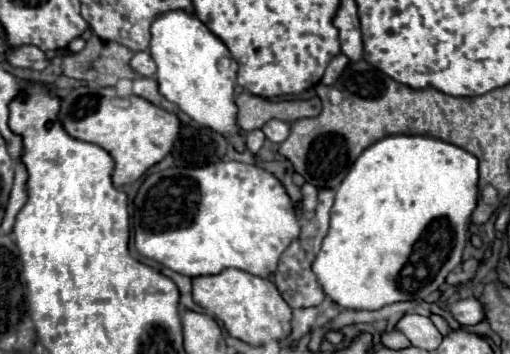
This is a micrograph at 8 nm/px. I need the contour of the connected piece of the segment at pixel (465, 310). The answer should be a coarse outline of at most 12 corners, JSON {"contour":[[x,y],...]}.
{"contour":[[474,296],[448,304],[460,326],[486,318],[484,304]]}

